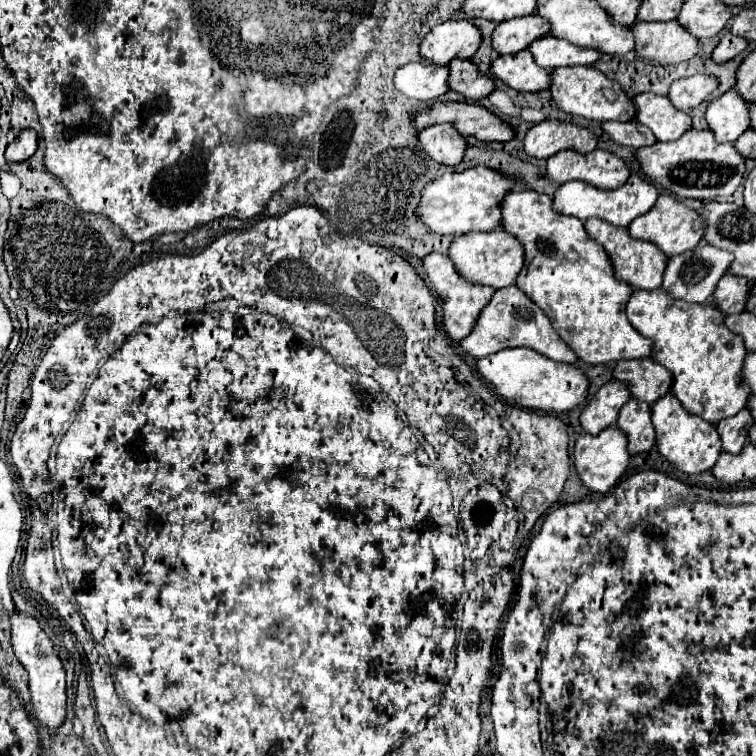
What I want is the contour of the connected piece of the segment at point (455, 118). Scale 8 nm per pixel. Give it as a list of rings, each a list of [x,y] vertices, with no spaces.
[[[434,102],[432,108],[424,108],[414,116],[418,130],[440,122],[450,122],[462,136],[476,136],[484,142],[510,142],[514,138],[514,128],[480,104]]]

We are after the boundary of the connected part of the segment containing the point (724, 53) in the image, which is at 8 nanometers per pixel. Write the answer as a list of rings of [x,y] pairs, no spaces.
[[[726,34],[726,36],[720,40],[720,44],[714,48],[712,60],[714,60],[716,64],[724,64],[724,62],[732,60],[734,56],[738,56],[740,52],[744,52],[746,46],[748,46],[746,40],[740,40],[740,38],[734,36],[734,34]]]

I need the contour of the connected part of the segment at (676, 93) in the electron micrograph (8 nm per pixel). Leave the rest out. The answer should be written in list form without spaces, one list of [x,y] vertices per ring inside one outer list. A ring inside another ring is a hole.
[[[694,74],[688,78],[676,80],[670,86],[668,98],[672,100],[672,104],[676,104],[676,108],[690,110],[702,104],[716,88],[718,88],[718,78],[706,76],[706,74]]]

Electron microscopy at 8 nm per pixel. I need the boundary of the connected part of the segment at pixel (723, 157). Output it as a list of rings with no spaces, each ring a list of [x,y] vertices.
[[[688,130],[674,142],[656,142],[654,146],[636,150],[642,172],[658,182],[666,192],[678,198],[718,198],[730,196],[742,184],[746,174],[746,158],[742,158],[732,142],[718,144],[710,130]]]

